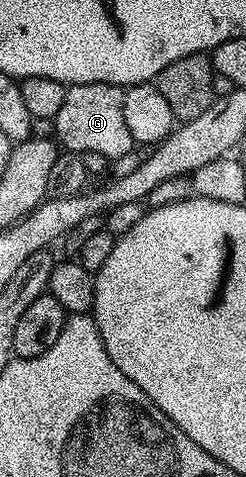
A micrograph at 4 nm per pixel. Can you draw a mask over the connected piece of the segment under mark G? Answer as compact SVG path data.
M78 82L69 85L66 100L62 100L62 109L54 120L55 141L65 151L79 155L95 151L111 160L130 152L134 143L122 113L123 99L124 90L109 82Z

